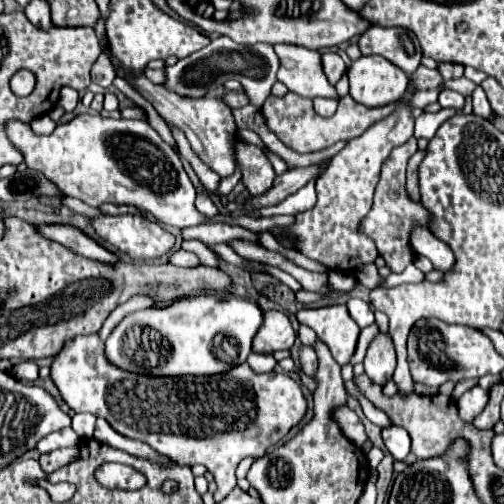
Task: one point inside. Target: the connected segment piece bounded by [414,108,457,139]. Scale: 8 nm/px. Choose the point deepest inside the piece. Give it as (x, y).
(426, 125)

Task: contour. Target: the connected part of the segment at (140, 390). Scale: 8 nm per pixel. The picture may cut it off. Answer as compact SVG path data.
M135 295L112 311L99 331L100 337L98 335L88 335L88 337L78 335L78 337L66 341L64 349L56 355L56 359L52 363L50 377L54 379L56 387L60 389L62 399L76 413L92 413L96 417L106 419L110 425L114 425L114 431L122 433L124 437L148 443L154 451L170 457L178 465L202 463L216 479L218 489L214 493L214 499L222 501L236 487L234 473L236 473L236 467L240 465L240 461L246 457L252 457L252 459L264 457L266 449L270 445L276 445L278 441L282 441L288 435L288 431L304 419L308 403L302 395L300 385L294 379L290 379L284 373L258 375L248 367L248 363L242 363L236 369L230 369L228 373L212 375L212 377L184 375L184 377L148 377L148 379L142 379L140 375L126 373L122 369L112 367L104 359L104 345L100 338L105 342L114 327L125 316L149 308L153 304L152 297Z

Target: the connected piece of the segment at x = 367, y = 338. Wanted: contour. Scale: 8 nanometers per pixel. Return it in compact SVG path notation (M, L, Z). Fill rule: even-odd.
M374 323L374 325L370 325L370 327L366 327L366 329L362 329L360 339L358 339L358 347L356 347L356 353L354 353L354 359L352 359L352 365L356 365L356 363L362 363L362 361L364 361L366 349L368 349L370 341L372 341L376 335L378 335L378 325L376 325L376 323Z

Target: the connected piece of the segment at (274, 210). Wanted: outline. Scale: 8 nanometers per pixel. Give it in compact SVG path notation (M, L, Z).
M316 179L309 181L300 191L296 191L290 199L284 199L278 207L268 207L268 209L260 209L256 213L252 213L252 217L270 217L270 215L294 215L300 211L310 209L317 201L315 190Z

